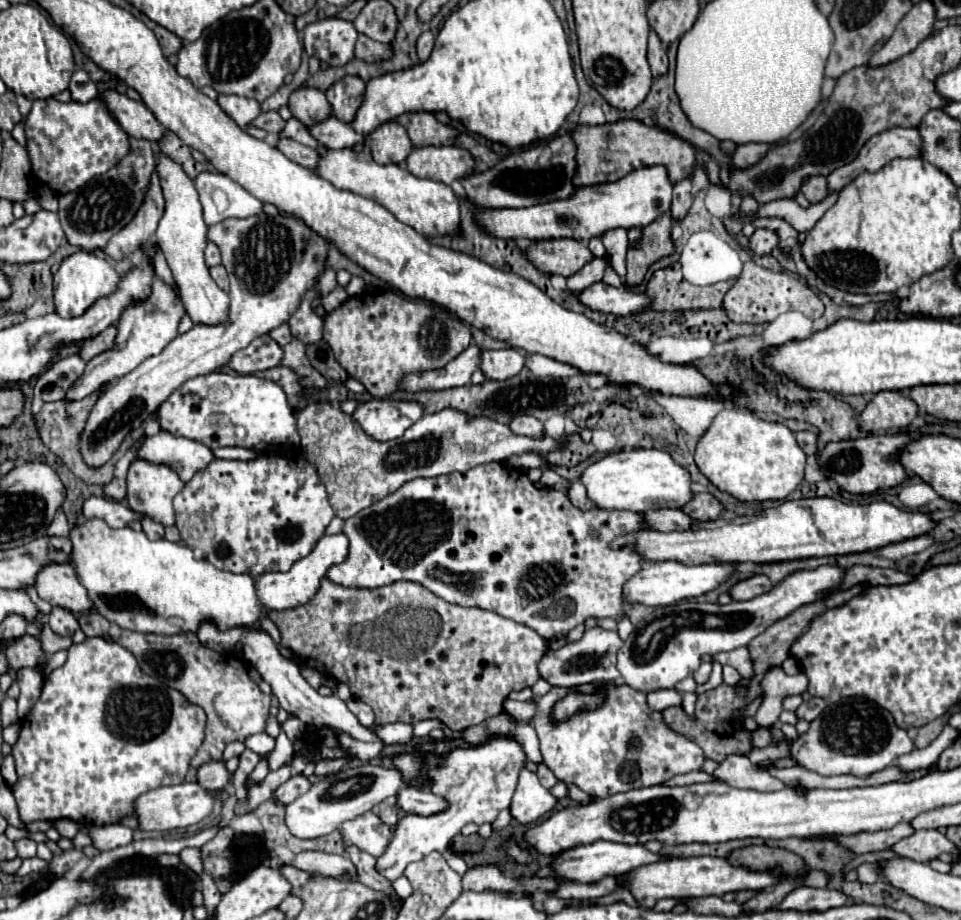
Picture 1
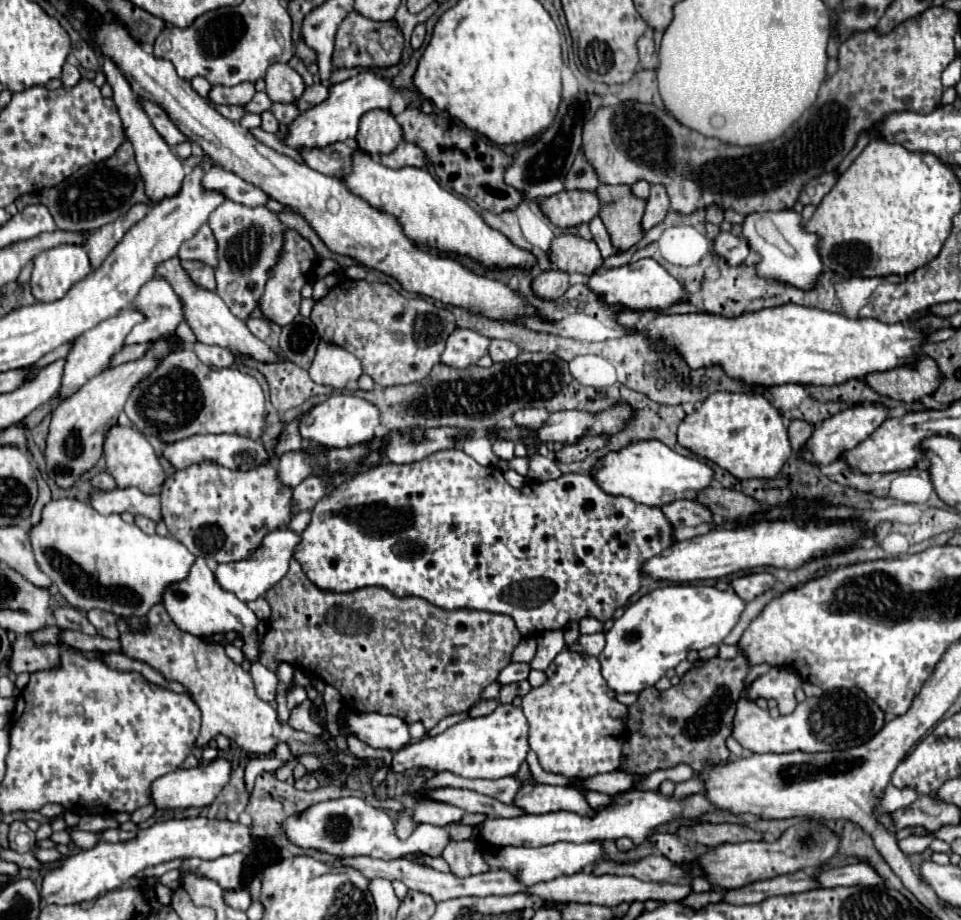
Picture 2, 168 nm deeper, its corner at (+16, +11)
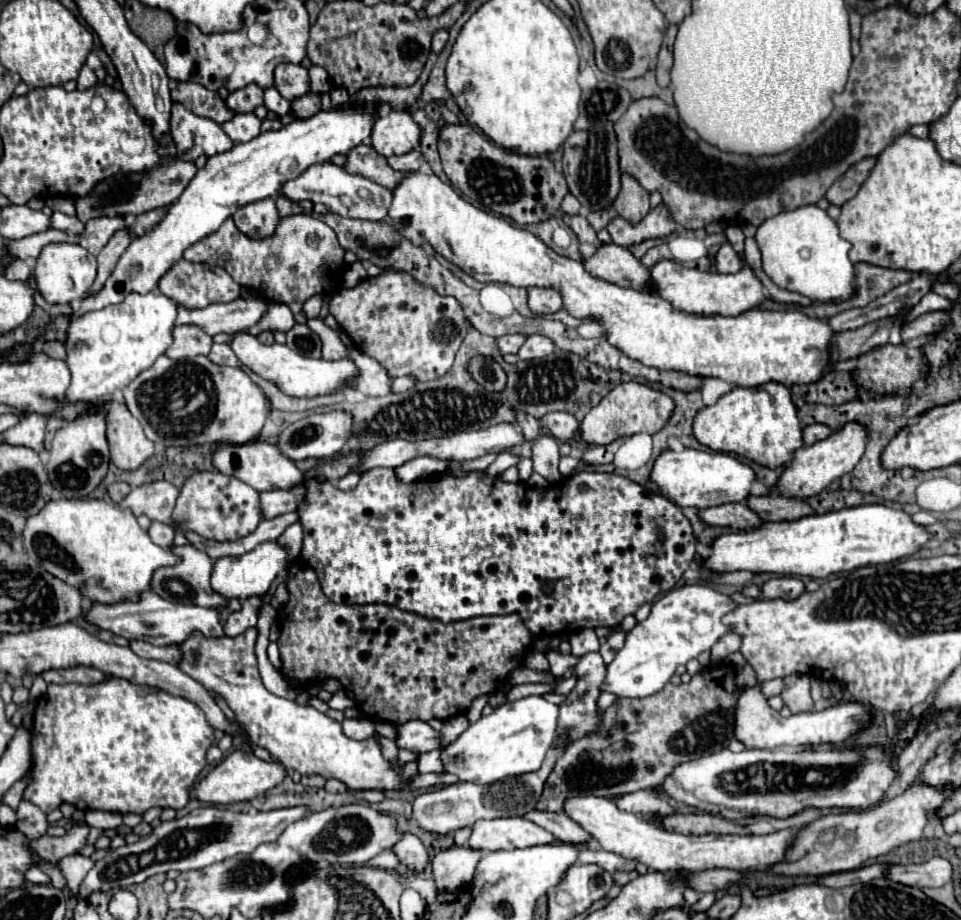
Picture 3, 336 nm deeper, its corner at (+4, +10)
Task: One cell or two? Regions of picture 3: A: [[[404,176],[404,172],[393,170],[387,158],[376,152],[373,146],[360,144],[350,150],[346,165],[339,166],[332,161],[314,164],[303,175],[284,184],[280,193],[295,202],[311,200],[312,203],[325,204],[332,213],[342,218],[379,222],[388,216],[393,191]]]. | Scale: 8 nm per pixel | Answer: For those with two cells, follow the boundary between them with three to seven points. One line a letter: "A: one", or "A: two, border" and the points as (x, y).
A: two, border (345, 165), (349, 171), (367, 176), (377, 183), (385, 185), (392, 191)

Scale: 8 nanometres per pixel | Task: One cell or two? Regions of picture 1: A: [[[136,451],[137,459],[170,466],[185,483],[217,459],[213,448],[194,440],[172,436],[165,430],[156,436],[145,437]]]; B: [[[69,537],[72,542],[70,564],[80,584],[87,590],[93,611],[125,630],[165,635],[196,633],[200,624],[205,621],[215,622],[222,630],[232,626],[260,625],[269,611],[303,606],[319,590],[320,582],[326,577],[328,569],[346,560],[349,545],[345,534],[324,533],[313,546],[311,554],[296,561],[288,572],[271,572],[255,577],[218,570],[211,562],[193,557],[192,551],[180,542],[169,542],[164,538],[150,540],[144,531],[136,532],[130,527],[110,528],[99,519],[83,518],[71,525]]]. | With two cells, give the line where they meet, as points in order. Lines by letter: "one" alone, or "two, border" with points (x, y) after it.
A: one
B: two, border (255, 577), (255, 594), (258, 600), (269, 610)

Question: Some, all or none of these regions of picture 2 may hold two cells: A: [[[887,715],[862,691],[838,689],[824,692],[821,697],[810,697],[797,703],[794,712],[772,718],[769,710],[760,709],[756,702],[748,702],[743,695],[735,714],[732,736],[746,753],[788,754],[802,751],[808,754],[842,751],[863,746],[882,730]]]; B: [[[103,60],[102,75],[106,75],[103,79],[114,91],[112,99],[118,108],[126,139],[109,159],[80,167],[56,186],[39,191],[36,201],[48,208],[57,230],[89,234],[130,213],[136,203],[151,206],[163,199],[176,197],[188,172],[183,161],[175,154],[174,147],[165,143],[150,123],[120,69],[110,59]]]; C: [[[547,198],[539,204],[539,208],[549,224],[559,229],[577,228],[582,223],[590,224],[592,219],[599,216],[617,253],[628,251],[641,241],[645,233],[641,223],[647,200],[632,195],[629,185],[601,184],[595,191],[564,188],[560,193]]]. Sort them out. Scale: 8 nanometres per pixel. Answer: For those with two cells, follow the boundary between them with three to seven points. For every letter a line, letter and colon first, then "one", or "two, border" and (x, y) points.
A: one
B: two, border (126, 138), (133, 148), (134, 159), (144, 187), (144, 194), (151, 204)
C: two, border (595, 190), (603, 205), (599, 211), (599, 216)

